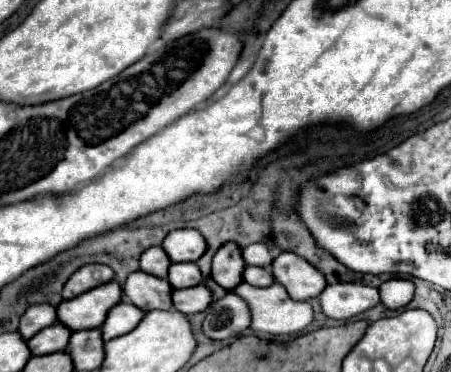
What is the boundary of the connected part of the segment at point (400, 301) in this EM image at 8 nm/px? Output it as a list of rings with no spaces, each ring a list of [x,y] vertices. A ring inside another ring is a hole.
[[[389,279],[379,287],[379,295],[385,307],[401,309],[413,299],[413,283],[407,279]]]

